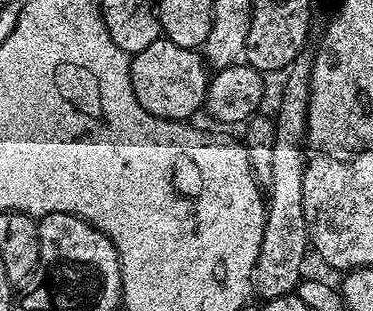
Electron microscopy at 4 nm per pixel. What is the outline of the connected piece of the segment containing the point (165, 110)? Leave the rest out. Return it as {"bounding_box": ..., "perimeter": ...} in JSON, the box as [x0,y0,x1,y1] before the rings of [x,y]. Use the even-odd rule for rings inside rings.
{"bounding_box":[129,35,211,122],"perimeter":[[[162,35],[155,43],[151,43],[151,47],[132,54],[129,74],[135,99],[143,111],[164,121],[183,122],[188,122],[193,119],[189,117],[202,112],[211,73],[198,50],[179,47]]]}

